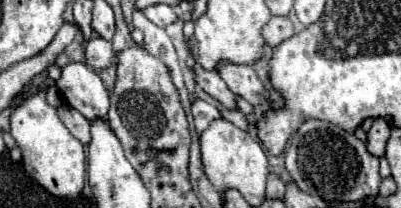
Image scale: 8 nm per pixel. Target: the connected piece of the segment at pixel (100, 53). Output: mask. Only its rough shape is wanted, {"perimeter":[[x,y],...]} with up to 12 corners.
{"perimeter":[[99,36],[85,46],[85,64],[95,70],[113,64],[113,46]]}

